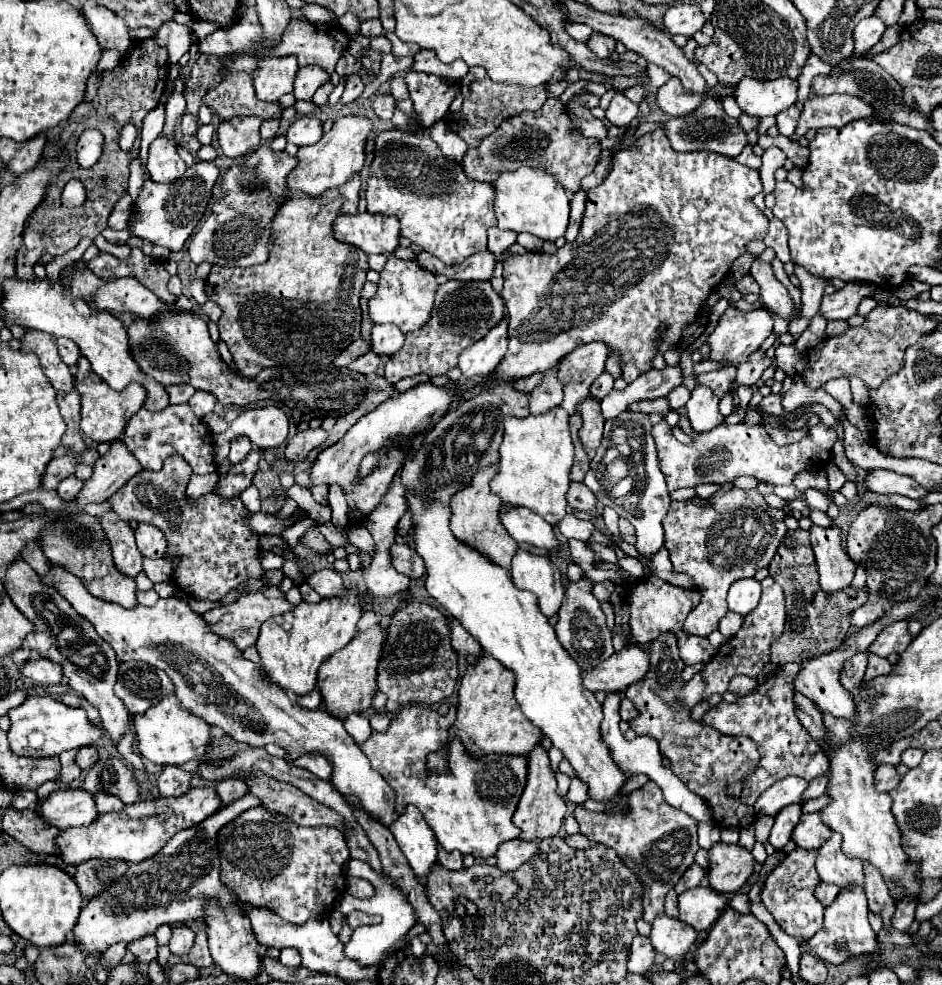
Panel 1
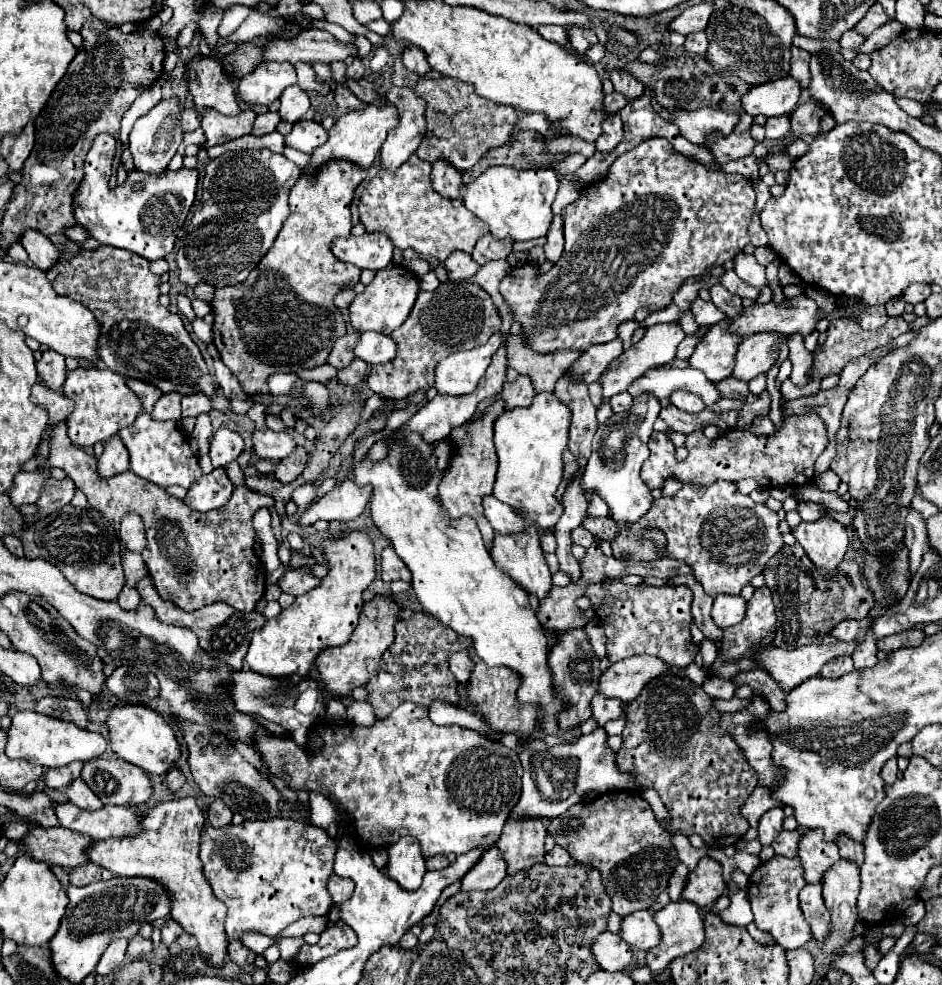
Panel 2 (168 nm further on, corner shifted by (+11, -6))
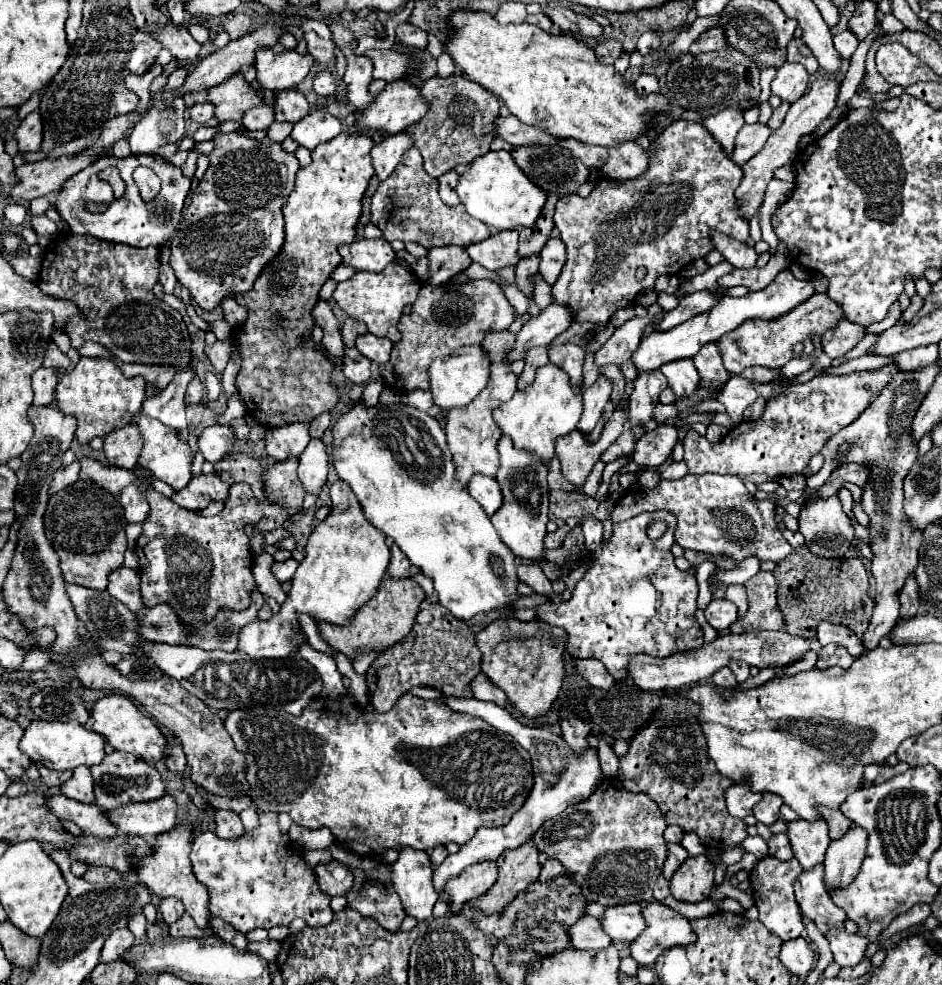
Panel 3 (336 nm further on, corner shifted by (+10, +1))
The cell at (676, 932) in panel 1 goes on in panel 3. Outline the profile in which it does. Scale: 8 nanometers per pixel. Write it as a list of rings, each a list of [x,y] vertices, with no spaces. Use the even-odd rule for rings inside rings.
[[[638,903],[606,907],[604,915],[600,917],[600,923],[602,923],[606,935],[614,943],[634,941],[644,931],[644,919],[640,915],[640,909],[642,907]]]

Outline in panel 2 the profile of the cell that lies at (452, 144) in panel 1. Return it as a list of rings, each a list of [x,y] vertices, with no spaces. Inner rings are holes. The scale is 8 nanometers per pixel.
[[[435,162],[433,164],[433,172],[431,172],[431,182],[433,188],[447,196],[447,198],[459,198],[461,194],[461,172],[455,170],[455,166],[451,166],[449,162]]]

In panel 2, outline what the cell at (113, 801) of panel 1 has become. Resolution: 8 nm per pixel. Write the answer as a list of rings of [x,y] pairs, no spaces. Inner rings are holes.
[[[81,778],[73,780],[67,788],[67,800],[73,802],[75,806],[83,808],[83,810],[99,810],[103,806],[103,802],[89,790],[87,784],[83,784]]]

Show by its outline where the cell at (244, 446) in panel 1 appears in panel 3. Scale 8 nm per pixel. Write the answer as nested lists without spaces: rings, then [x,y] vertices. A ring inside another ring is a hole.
[[[212,425],[202,431],[198,437],[198,451],[206,461],[216,463],[234,447],[234,433],[228,425]]]

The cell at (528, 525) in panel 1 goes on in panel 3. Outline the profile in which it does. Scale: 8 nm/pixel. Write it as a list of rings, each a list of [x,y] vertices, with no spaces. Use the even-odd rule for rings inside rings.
[[[472,475],[470,483],[468,483],[468,493],[484,507],[488,517],[494,515],[498,511],[498,507],[502,505],[502,491],[494,477]]]

